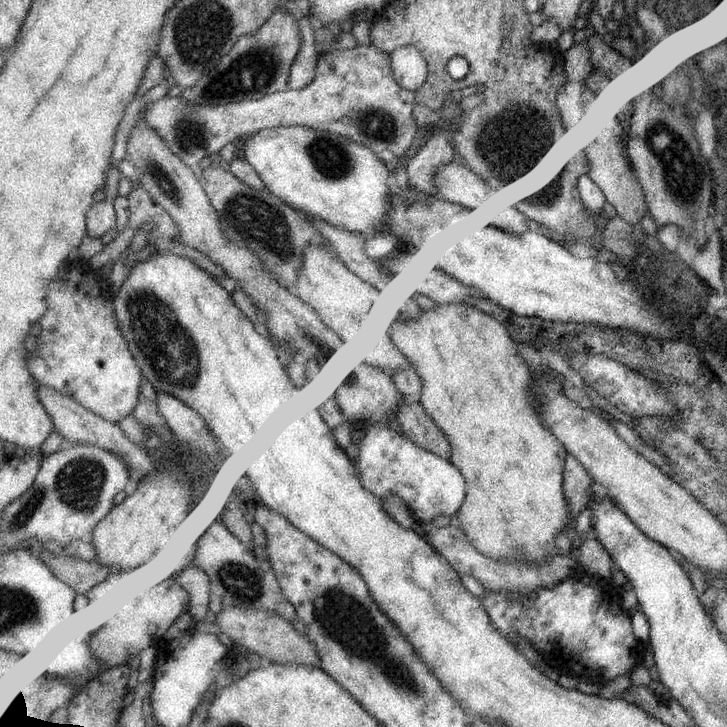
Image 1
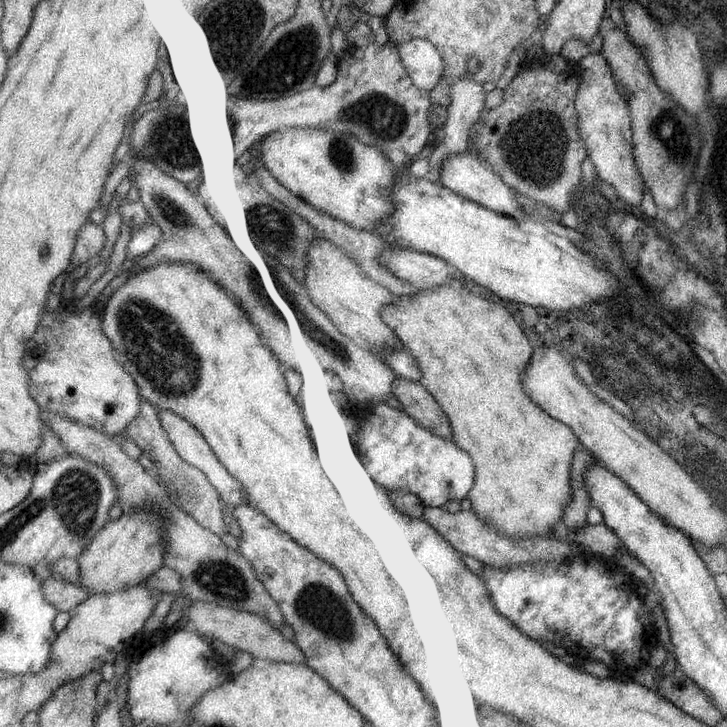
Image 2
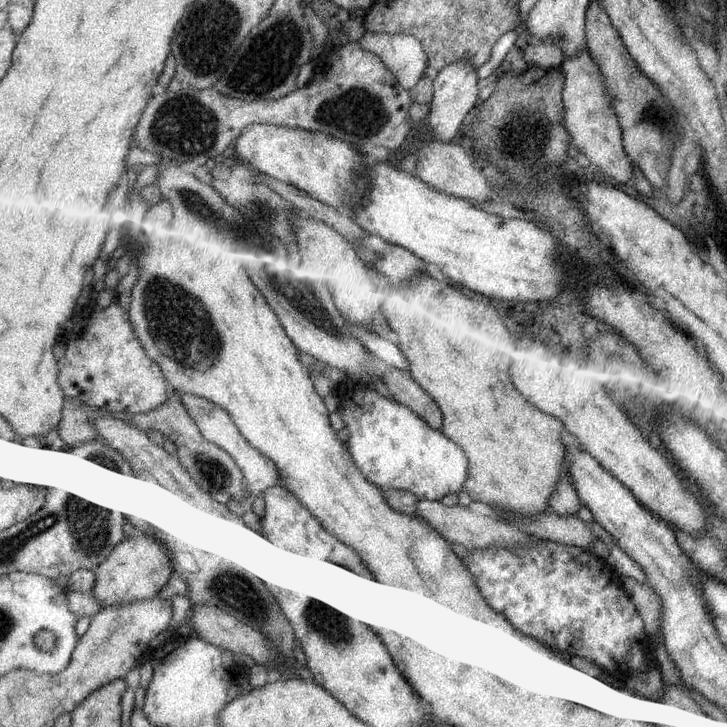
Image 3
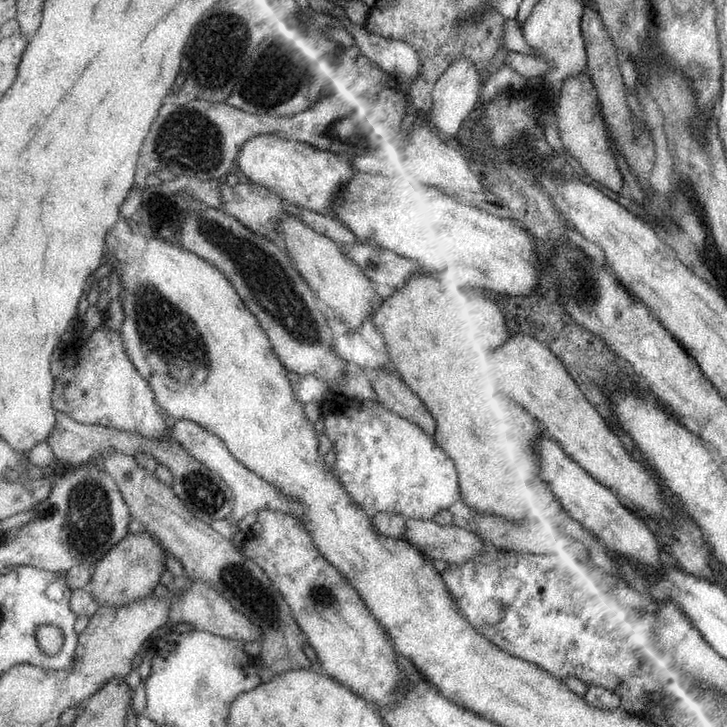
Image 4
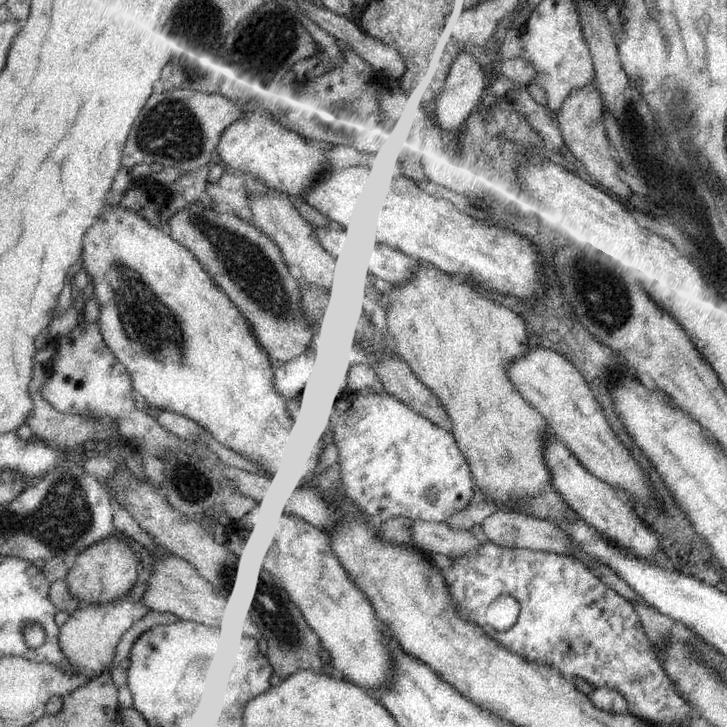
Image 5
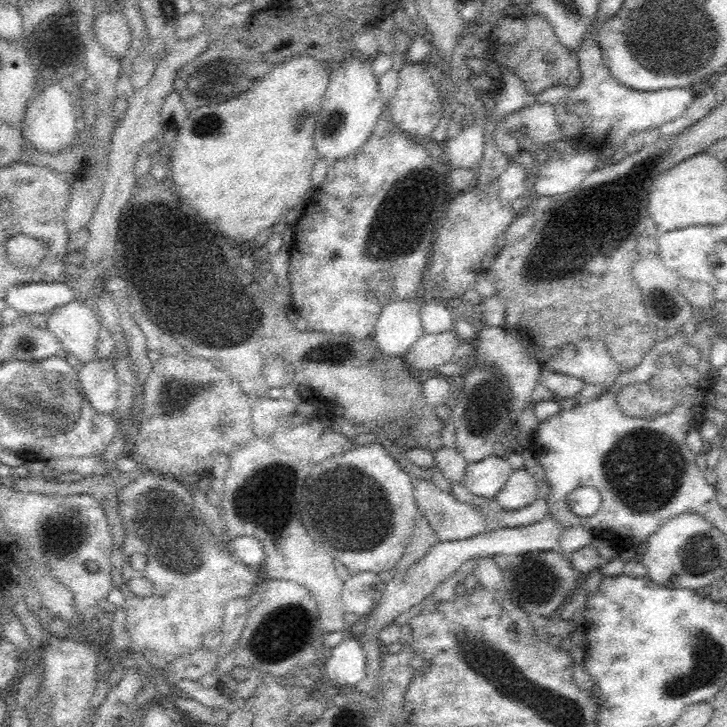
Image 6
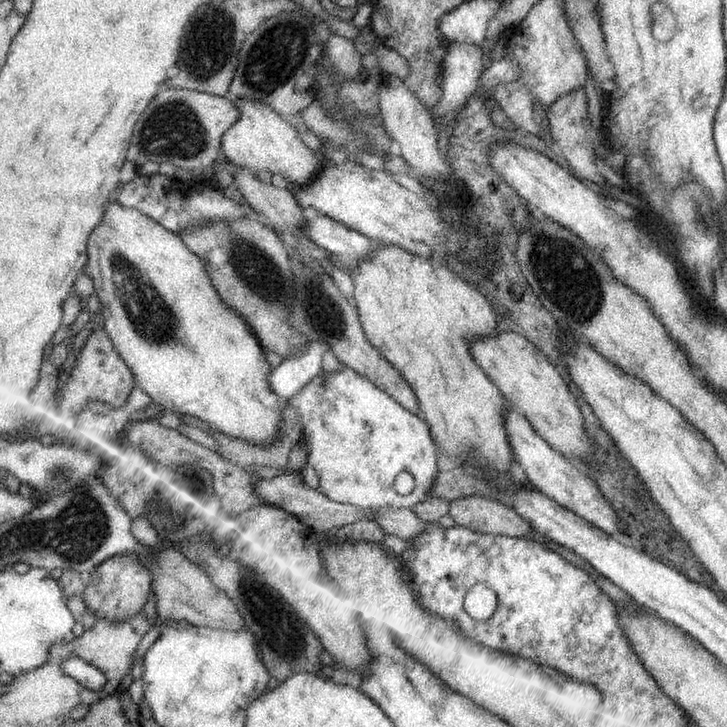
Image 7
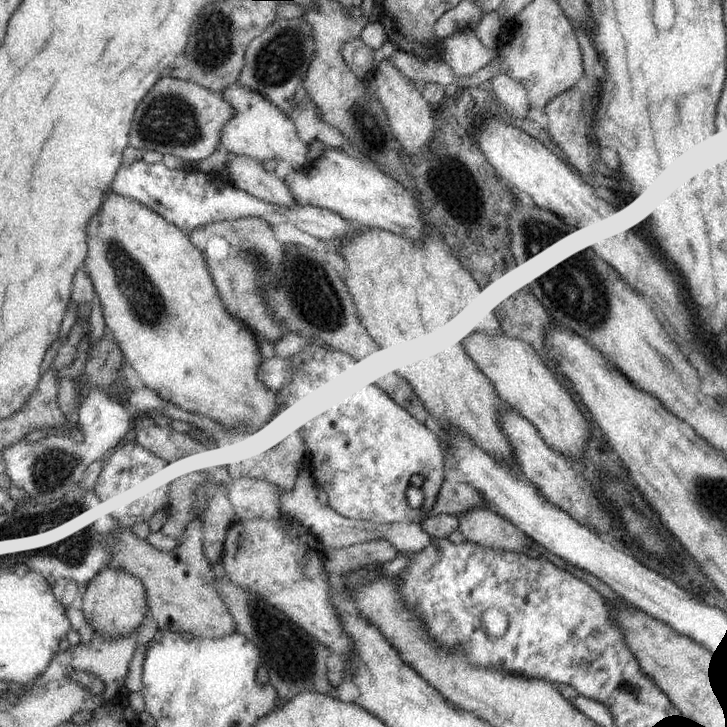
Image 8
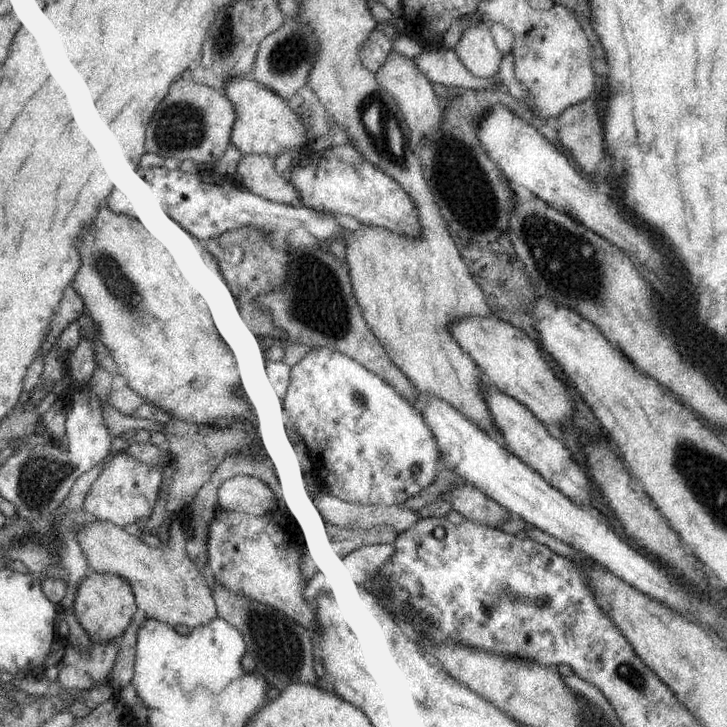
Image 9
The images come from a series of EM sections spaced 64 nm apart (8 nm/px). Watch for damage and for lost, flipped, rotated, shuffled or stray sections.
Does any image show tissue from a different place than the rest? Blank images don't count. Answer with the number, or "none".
6

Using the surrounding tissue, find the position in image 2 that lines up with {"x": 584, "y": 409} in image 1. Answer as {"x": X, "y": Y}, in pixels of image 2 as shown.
{"x": 591, "y": 396}

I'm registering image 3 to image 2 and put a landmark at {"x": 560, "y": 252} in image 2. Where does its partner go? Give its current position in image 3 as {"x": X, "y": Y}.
{"x": 550, "y": 245}

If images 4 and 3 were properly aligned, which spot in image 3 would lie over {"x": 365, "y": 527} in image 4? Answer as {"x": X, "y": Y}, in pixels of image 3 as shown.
{"x": 374, "y": 508}

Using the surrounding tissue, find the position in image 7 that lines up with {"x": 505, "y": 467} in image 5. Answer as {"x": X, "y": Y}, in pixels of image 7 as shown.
{"x": 478, "y": 455}

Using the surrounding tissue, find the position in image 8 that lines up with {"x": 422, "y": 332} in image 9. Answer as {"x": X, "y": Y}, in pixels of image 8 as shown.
{"x": 415, "y": 324}

